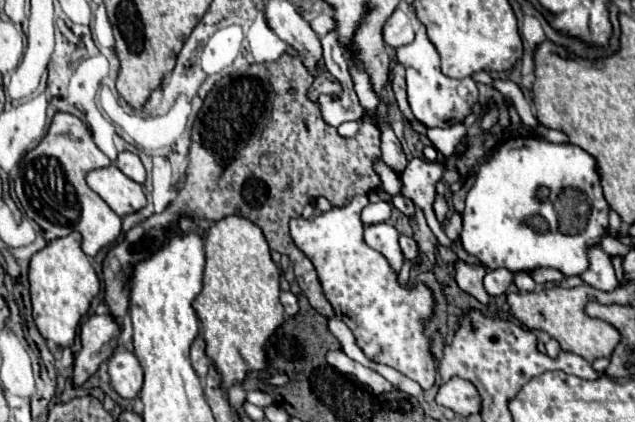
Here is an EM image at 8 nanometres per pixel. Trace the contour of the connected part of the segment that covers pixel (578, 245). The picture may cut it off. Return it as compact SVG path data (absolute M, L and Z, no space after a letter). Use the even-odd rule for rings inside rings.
M517 135L503 139L479 165L475 183L471 185L465 199L461 243L465 251L475 255L491 271L505 267L517 273L551 267L561 271L565 277L579 277L589 267L587 249L599 247L601 239L607 235L607 225L609 203L603 195L597 159L573 143L557 145L549 141L539 141L535 137ZM541 185L549 187L551 193L559 193L565 187L575 187L587 193L593 211L585 233L575 237L561 235L555 229L547 233L535 233L531 227L525 225L527 213L539 213L535 191ZM501 215L519 215L519 229L513 231L501 225Z

